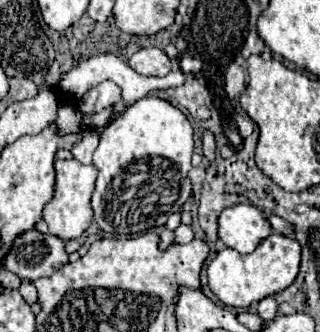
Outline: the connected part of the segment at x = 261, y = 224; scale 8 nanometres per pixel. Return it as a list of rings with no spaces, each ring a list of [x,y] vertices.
[[[232,205],[220,213],[218,239],[238,253],[252,253],[270,233],[268,221],[254,205]]]

